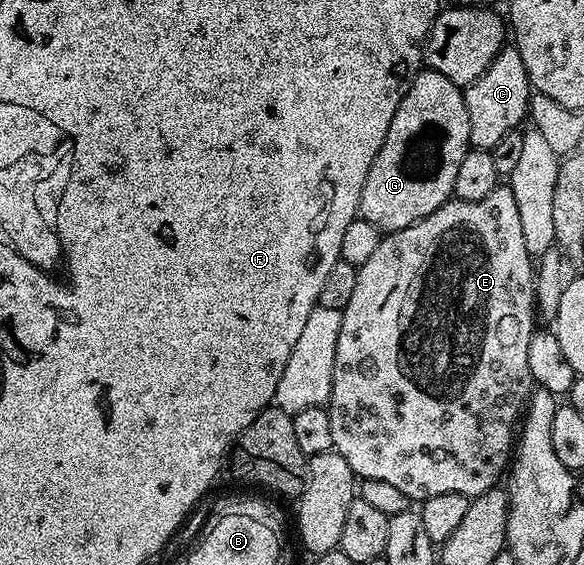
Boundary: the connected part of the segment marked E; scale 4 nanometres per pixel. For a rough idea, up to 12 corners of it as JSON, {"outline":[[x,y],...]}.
{"outline":[[508,185],[383,234],[333,450],[411,501],[507,474],[536,267]]}

